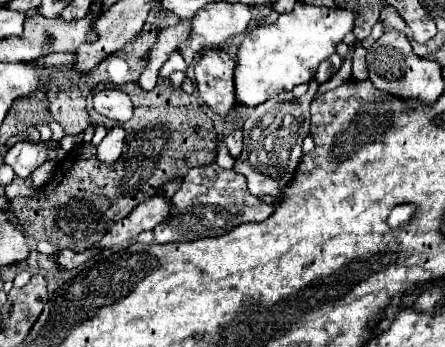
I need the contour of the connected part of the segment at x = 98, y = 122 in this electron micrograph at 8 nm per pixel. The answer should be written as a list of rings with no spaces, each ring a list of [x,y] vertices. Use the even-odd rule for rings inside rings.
[[[90,100],[88,114],[90,114],[90,124],[94,124],[94,126],[104,126],[104,128],[112,128],[112,126],[116,126],[116,122],[114,122],[114,120],[110,120],[110,118],[106,118],[106,116],[98,114],[98,112],[92,108],[92,100]]]

